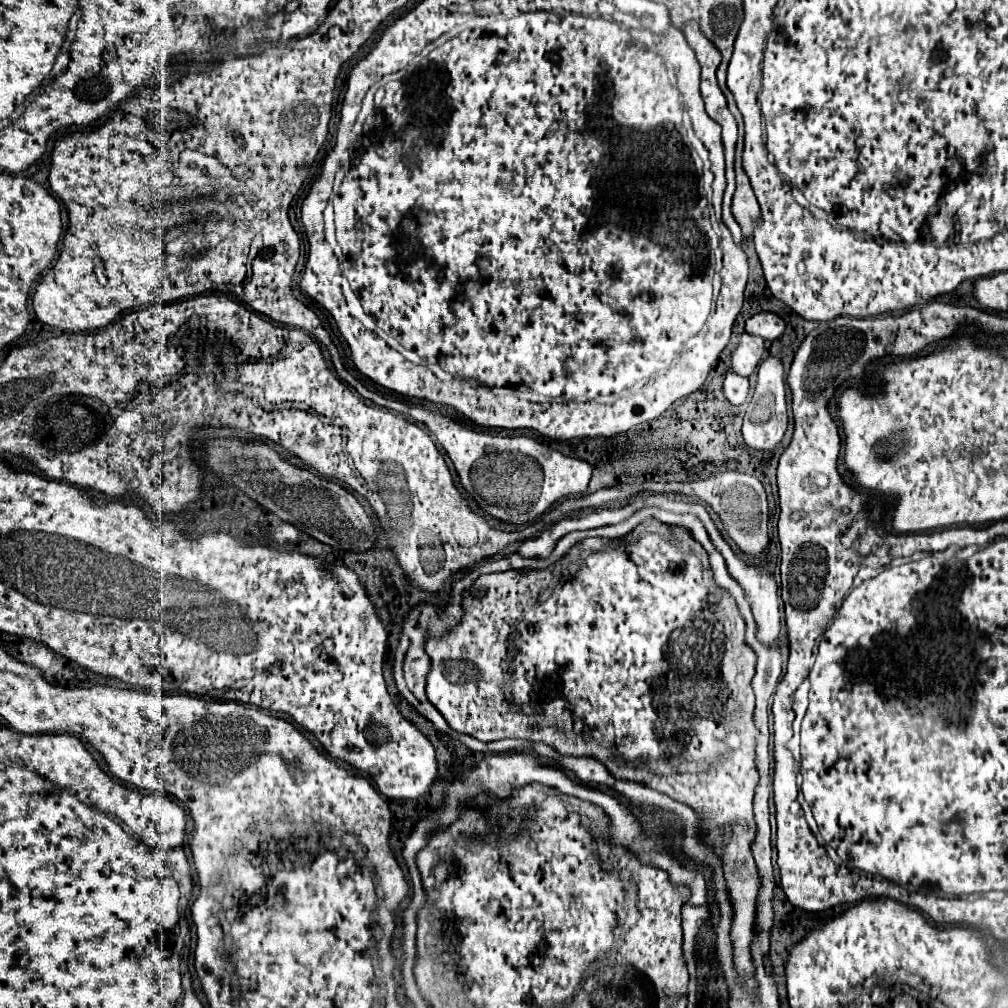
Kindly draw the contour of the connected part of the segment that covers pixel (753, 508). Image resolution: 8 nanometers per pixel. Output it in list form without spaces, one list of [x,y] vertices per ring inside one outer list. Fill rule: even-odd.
[[[725,470],[725,472],[715,472],[705,480],[691,482],[685,490],[685,496],[697,496],[699,500],[707,502],[715,514],[721,518],[725,530],[729,536],[737,542],[737,546],[751,556],[761,554],[763,548],[767,548],[769,538],[767,538],[767,522],[769,522],[769,510],[767,510],[767,494],[763,484],[745,472],[739,470]]]

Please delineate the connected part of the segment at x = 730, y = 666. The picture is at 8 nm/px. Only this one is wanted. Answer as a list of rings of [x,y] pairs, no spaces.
[[[643,520],[625,540],[609,540],[604,538],[585,538],[583,542],[575,544],[561,562],[553,564],[547,570],[507,570],[507,572],[493,572],[479,576],[467,590],[463,590],[463,616],[459,624],[455,624],[449,634],[437,638],[433,634],[425,640],[425,652],[431,660],[431,670],[427,676],[427,698],[429,702],[441,712],[447,724],[459,732],[473,736],[481,742],[495,742],[503,738],[523,738],[531,742],[545,742],[559,754],[569,756],[595,756],[601,760],[615,778],[623,780],[637,780],[647,784],[649,788],[671,796],[673,800],[687,804],[693,808],[695,814],[701,818],[701,840],[713,842],[717,854],[717,838],[715,838],[715,824],[717,836],[723,840],[721,858],[725,862],[725,882],[731,896],[733,906],[733,922],[729,938],[733,942],[733,966],[737,972],[737,982],[747,994],[755,994],[759,984],[755,978],[755,964],[751,958],[751,944],[757,936],[755,918],[757,918],[757,894],[761,886],[761,876],[757,872],[755,858],[751,854],[751,844],[755,840],[755,820],[753,820],[753,798],[755,788],[759,784],[759,772],[755,764],[755,746],[759,728],[753,720],[755,710],[755,696],[751,688],[751,680],[755,676],[755,652],[745,644],[745,620],[739,616],[739,608],[729,596],[729,592],[721,592],[717,584],[713,584],[713,570],[709,568],[709,554],[693,540],[691,532],[681,526],[667,526],[659,520]]]

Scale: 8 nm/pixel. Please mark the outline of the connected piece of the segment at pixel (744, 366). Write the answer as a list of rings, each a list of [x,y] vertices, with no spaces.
[[[743,332],[739,346],[731,356],[731,368],[741,376],[749,376],[755,370],[755,366],[763,360],[763,356],[765,356],[765,340]]]

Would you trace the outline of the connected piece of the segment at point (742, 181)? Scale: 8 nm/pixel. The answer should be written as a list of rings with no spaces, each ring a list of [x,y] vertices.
[[[739,144],[737,150],[739,150],[737,156],[735,156],[737,190],[733,194],[731,210],[733,210],[733,216],[735,216],[735,220],[739,222],[739,226],[743,230],[743,236],[749,238],[753,234],[753,226],[755,226],[755,220],[759,216],[759,204],[757,204],[757,198],[753,196],[753,186],[749,184],[749,178],[745,176],[745,170],[743,170],[743,162],[741,162],[743,146]]]

